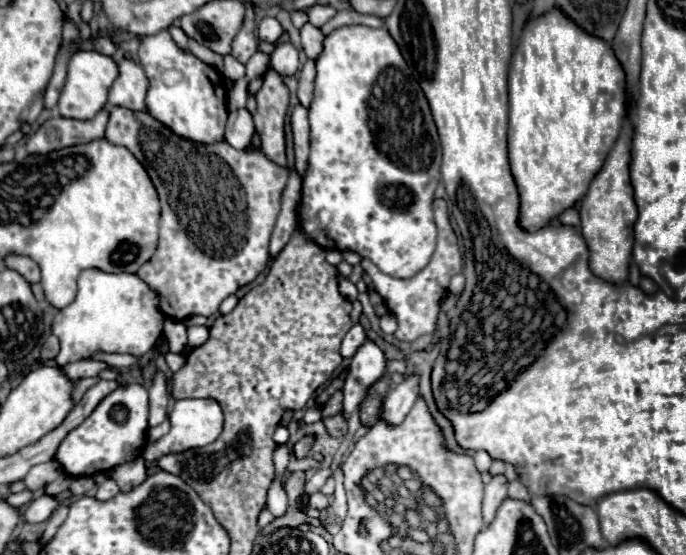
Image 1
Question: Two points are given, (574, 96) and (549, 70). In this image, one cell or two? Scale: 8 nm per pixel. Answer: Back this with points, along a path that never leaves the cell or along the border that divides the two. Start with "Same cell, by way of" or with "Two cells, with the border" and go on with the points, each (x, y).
Same cell, by way of (559, 81)

